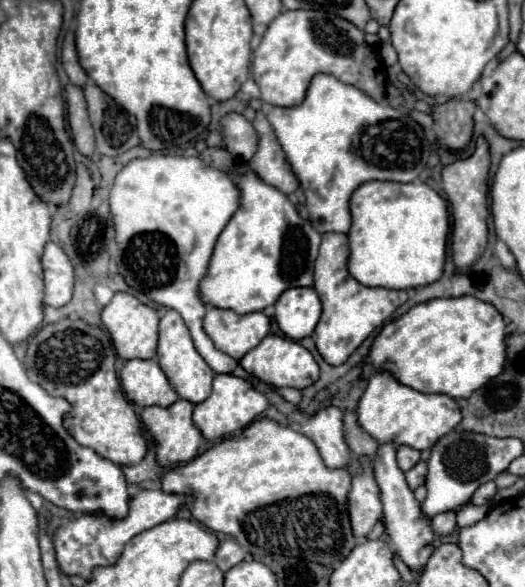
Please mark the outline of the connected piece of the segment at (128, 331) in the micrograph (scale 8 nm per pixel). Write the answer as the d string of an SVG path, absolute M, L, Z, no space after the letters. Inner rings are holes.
M116 292L110 304L102 310L102 324L110 332L112 344L122 360L130 358L154 358L158 346L158 312L152 306L142 304L128 292Z

